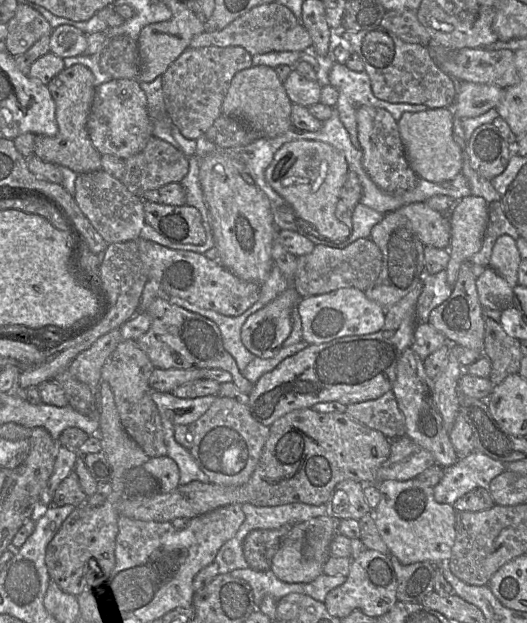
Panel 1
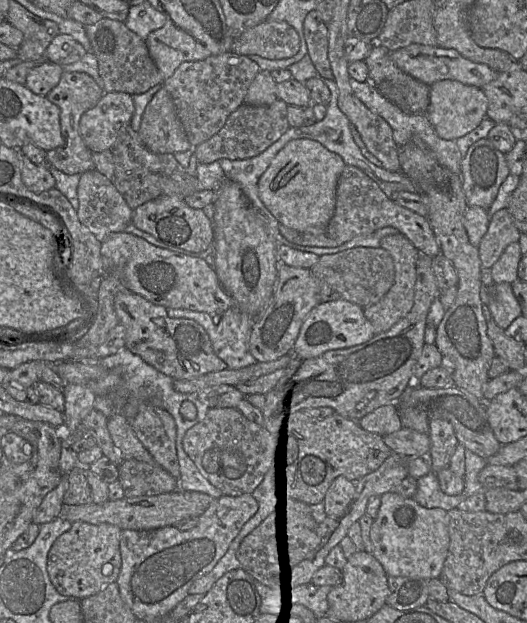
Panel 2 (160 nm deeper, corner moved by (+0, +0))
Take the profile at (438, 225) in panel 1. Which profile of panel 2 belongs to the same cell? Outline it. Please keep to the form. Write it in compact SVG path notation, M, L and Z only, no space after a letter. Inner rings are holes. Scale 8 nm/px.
M345 165L338 180L336 203L325 234L313 236L291 230L281 222L279 230L290 242L310 247L337 247L356 236L368 236L378 229L394 227L413 244L419 252L428 257L439 255L440 246L427 217L398 205L391 200L364 171L356 166Z

